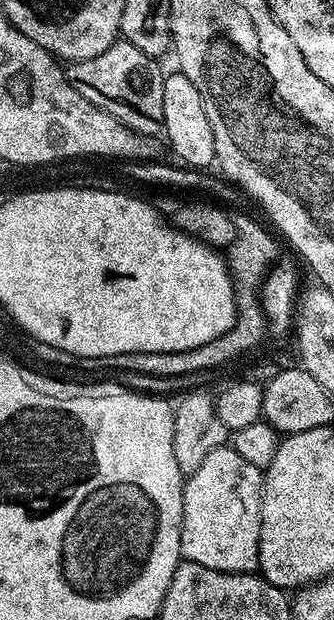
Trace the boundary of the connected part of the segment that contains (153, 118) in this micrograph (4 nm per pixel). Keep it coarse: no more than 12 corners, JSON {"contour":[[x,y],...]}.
{"contour":[[118,39],[66,65],[93,106],[142,136],[163,132],[164,69]]}

